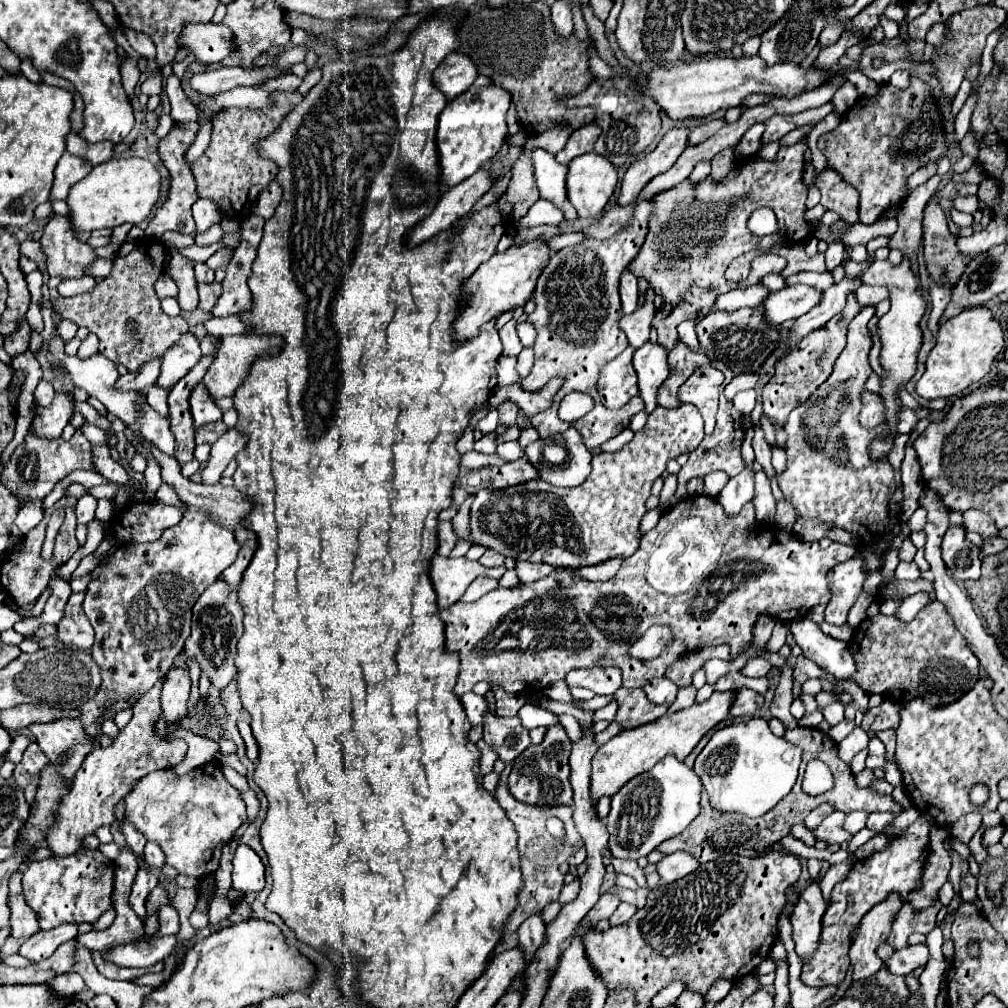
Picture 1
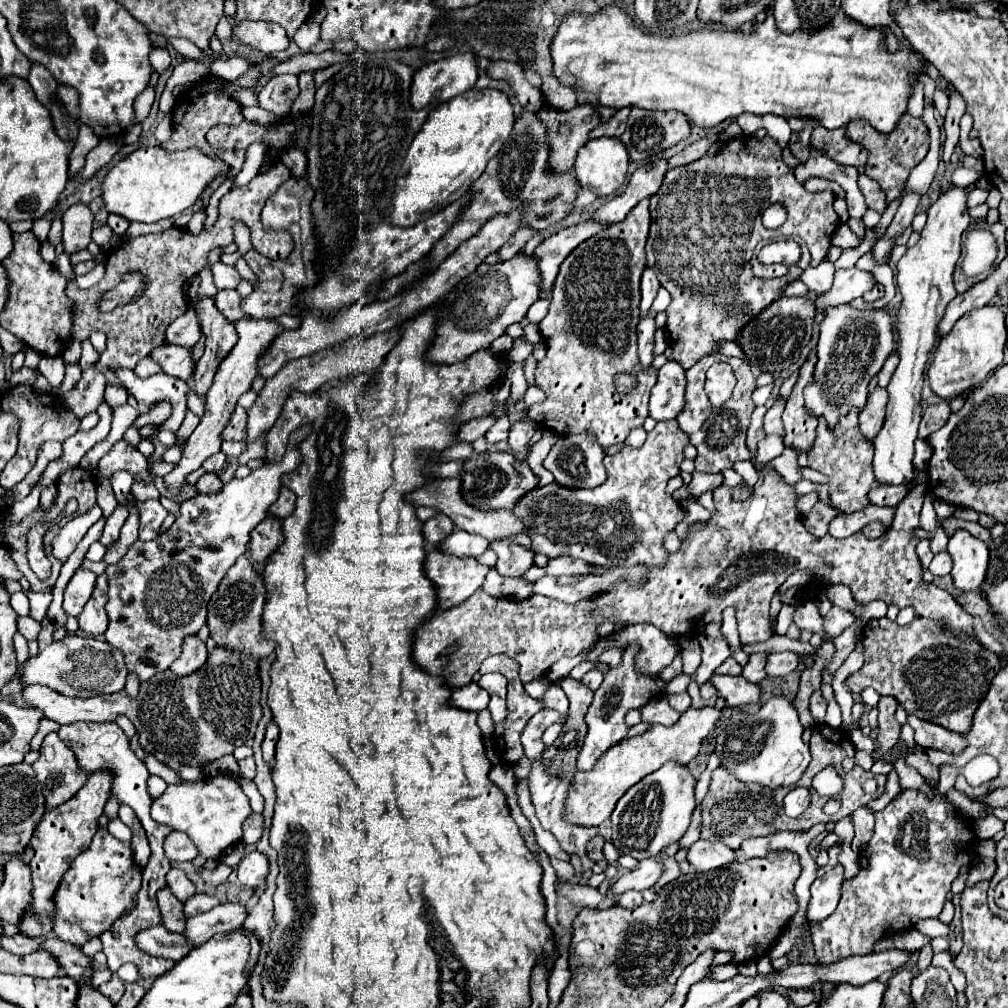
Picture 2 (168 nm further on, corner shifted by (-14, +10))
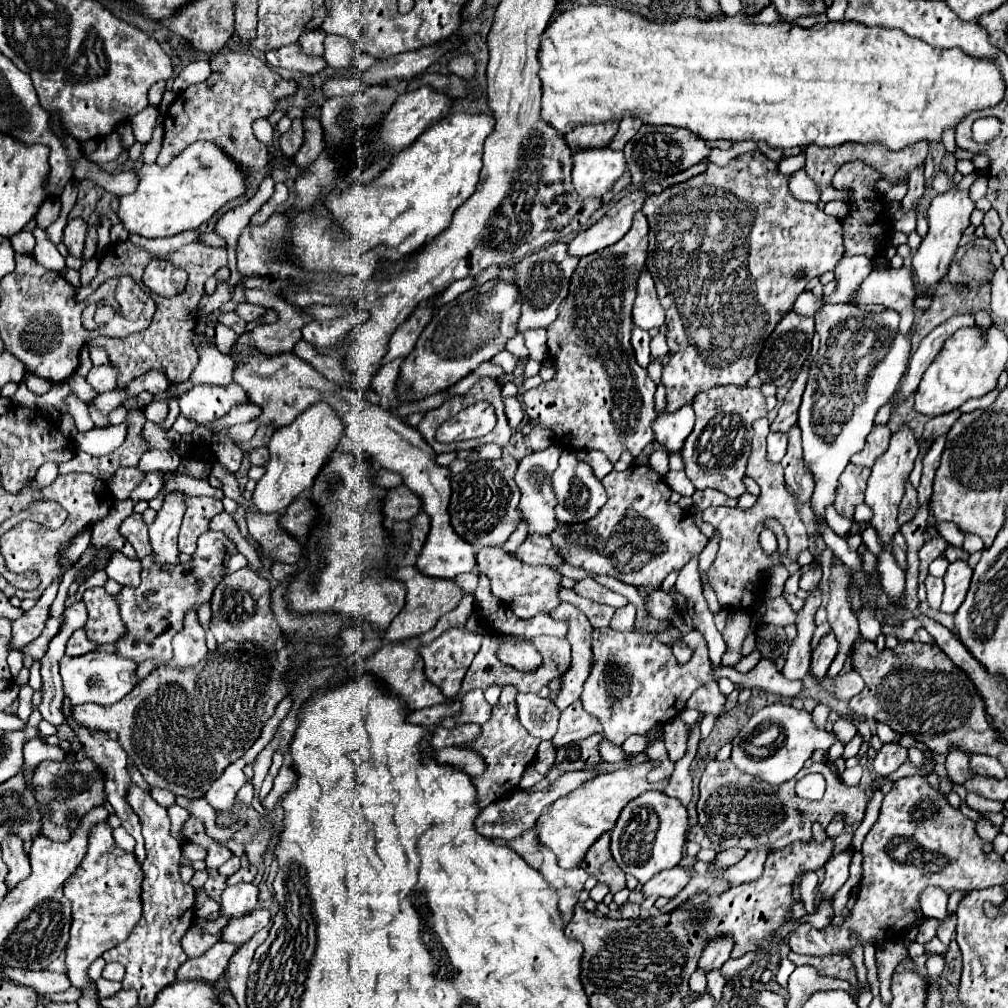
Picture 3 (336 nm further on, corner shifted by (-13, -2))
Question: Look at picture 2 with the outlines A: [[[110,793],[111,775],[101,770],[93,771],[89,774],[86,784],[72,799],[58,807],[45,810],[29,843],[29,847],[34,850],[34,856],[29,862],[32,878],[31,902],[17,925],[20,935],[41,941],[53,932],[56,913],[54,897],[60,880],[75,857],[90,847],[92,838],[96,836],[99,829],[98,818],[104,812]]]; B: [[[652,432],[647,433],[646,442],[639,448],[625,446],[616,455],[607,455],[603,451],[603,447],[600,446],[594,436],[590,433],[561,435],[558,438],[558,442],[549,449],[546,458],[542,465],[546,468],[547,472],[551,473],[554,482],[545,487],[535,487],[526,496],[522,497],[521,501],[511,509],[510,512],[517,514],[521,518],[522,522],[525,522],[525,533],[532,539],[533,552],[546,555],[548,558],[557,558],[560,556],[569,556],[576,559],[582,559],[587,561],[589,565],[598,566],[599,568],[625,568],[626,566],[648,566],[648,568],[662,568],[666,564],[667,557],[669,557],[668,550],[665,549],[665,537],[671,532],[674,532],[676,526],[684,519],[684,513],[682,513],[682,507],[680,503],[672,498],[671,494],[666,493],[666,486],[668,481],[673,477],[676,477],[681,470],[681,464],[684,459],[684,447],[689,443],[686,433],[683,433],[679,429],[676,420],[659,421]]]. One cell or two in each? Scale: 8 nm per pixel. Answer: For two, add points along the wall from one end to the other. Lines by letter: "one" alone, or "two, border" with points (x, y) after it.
A: one
B: two, border (605, 454), (602, 463), (606, 478), (596, 487), (570, 488), (554, 483)

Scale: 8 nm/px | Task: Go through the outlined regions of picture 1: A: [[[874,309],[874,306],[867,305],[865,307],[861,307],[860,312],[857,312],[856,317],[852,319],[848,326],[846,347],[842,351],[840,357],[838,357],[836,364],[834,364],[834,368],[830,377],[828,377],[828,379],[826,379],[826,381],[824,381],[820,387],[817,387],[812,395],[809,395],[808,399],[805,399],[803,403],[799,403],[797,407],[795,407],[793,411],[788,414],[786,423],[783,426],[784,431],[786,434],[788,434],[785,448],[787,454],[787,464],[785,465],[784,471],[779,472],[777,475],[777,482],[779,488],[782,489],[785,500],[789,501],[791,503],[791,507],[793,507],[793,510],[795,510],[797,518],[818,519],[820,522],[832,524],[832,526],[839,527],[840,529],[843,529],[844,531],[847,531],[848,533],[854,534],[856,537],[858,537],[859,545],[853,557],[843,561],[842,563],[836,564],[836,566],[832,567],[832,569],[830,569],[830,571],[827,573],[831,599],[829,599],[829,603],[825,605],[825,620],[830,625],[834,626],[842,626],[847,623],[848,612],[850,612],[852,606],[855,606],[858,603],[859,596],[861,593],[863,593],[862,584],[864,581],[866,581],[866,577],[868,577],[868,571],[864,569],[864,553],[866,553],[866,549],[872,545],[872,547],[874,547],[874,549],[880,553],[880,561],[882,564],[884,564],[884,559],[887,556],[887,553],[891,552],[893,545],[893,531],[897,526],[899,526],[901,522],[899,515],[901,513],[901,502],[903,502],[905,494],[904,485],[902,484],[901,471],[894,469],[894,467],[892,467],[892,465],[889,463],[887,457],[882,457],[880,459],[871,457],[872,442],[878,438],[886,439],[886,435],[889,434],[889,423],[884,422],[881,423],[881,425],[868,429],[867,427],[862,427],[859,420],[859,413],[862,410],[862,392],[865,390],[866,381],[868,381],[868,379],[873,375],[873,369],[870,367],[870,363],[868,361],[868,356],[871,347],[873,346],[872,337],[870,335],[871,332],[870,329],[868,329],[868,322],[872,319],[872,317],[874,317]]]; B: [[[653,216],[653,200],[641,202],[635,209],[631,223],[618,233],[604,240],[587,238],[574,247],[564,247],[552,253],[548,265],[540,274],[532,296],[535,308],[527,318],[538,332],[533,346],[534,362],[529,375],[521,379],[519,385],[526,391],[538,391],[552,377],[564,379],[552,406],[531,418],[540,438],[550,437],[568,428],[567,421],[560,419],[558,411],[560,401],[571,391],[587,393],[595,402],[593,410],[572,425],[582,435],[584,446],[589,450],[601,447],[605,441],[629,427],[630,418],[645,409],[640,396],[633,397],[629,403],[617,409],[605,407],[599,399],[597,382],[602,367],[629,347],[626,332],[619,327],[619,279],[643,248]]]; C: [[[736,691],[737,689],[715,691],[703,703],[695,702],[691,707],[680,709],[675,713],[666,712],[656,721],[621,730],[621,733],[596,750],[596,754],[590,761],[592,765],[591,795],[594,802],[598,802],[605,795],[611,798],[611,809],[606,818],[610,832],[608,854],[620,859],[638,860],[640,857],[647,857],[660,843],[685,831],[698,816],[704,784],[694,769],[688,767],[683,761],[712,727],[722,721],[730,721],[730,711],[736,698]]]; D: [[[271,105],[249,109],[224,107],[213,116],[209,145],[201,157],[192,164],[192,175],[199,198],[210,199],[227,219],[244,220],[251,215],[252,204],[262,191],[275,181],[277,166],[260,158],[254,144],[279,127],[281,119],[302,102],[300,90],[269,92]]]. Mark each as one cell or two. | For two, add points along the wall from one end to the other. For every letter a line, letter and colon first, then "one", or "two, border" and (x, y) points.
A: one
B: one
C: two, border (682, 761), (672, 753), (666, 754), (650, 768), (630, 778), (611, 798)
D: one

